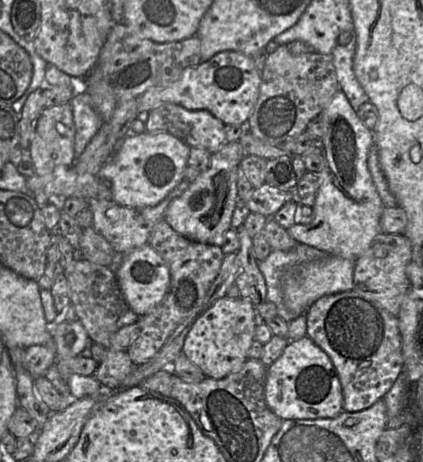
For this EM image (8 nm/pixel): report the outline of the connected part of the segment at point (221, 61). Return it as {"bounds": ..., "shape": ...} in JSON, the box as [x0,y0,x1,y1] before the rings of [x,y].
{"bounds":[137,51,261,126],"shape":[[[222,51],[207,61],[185,69],[170,85],[137,96],[137,110],[138,113],[150,112],[164,103],[174,103],[188,110],[209,111],[225,125],[246,126],[259,96],[261,80],[252,57],[235,51]]]}

